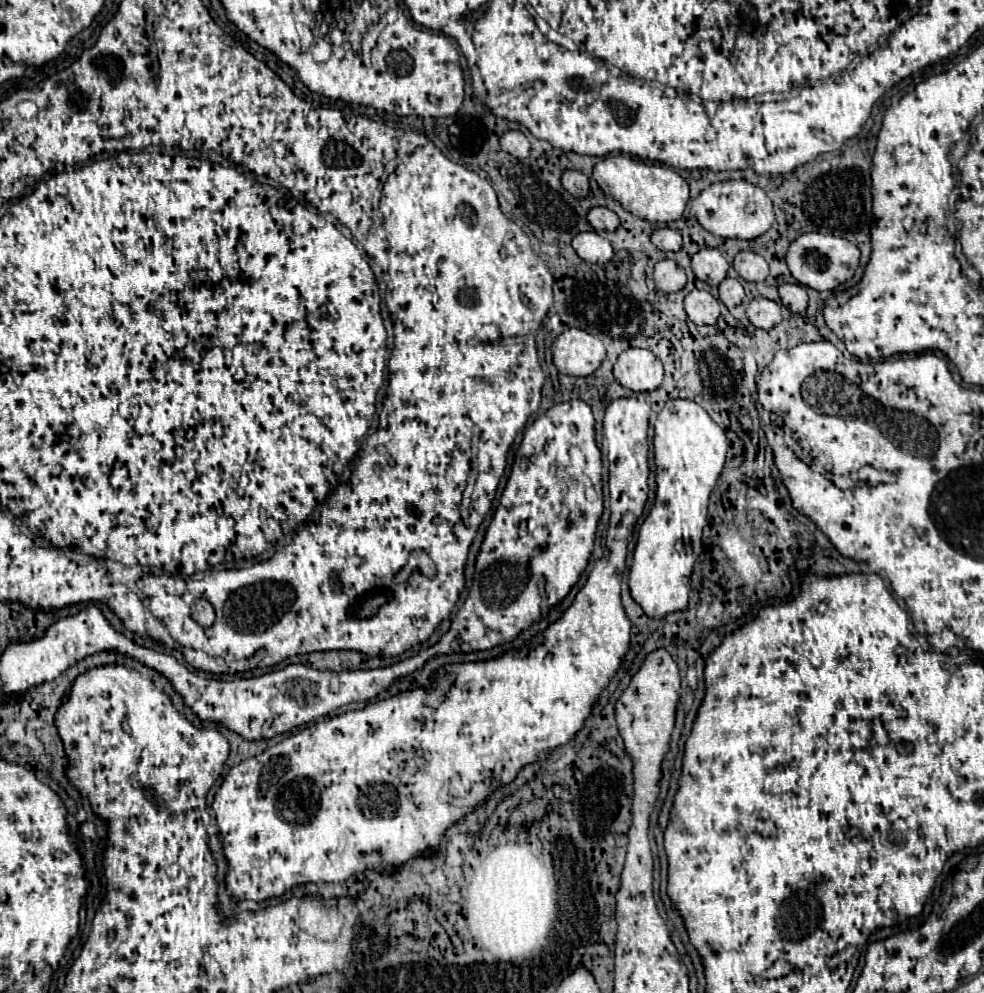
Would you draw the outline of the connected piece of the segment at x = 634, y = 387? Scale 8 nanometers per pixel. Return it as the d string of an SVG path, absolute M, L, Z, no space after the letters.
M627 349L613 367L615 379L631 391L655 391L663 381L663 363L649 349Z

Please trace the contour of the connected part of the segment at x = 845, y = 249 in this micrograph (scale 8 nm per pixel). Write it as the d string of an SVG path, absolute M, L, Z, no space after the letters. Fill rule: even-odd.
M803 233L789 245L785 261L797 283L817 291L827 291L839 287L841 283L853 277L859 263L859 249L851 241L845 241L843 237L833 237L823 233ZM813 253L815 253L815 261L813 261Z

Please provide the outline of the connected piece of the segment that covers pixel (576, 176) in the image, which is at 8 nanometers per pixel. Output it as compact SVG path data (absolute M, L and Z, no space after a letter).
M565 171L561 177L561 183L577 199L587 197L589 193L589 179L581 171Z

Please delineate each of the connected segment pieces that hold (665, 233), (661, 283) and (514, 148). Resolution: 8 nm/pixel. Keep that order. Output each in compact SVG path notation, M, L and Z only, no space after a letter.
M669 227L655 229L653 235L651 235L651 241L661 251L677 251L681 247L681 235L677 231L669 229Z
M663 259L655 265L655 285L665 291L665 293L673 293L683 289L687 277L685 271L671 259Z
M505 131L499 143L501 143L501 149L505 149L517 159L523 159L529 155L529 141L521 131Z

